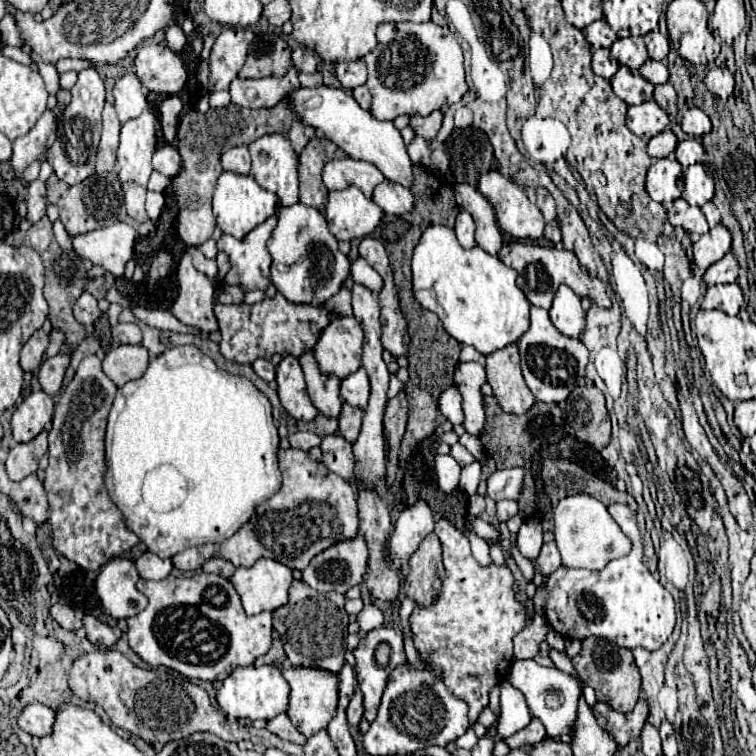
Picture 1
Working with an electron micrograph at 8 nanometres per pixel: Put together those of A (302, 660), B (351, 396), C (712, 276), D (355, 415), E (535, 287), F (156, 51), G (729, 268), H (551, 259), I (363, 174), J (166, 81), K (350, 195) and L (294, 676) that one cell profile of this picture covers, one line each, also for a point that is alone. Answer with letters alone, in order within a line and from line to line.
A
B
C G
D
E H
F J
I
K
L

